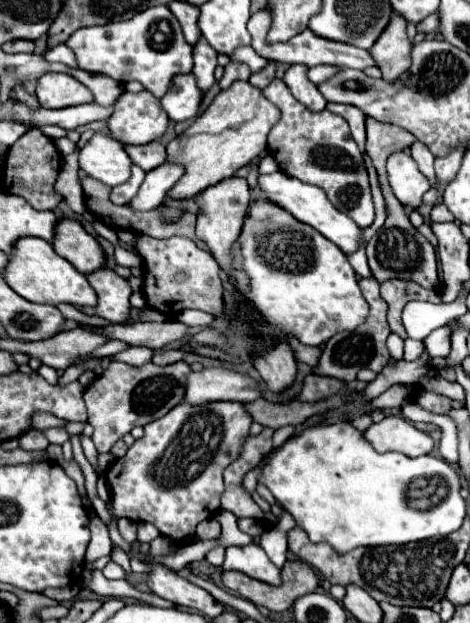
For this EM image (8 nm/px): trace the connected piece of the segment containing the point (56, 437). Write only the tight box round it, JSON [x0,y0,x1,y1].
[43,427,69,445]

